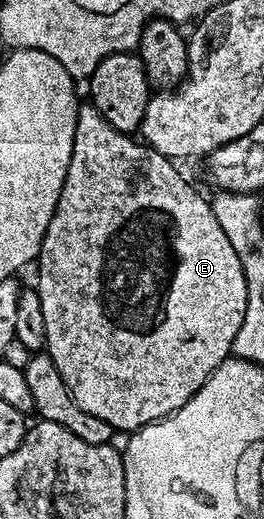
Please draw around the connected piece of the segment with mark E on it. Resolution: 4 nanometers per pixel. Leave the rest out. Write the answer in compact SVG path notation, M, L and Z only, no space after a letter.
M91 102L81 103L76 113L74 150L66 170L66 182L40 247L40 277L34 284L34 291L40 296L42 318L46 321L44 348L54 366L58 366L58 374L62 374L62 382L66 382L74 402L78 402L86 414L94 414L94 418L110 422L112 429L118 431L133 433L137 428L145 428L148 424L173 416L182 406L186 406L186 402L194 398L196 391L207 382L210 374L214 374L219 364L233 355L234 338L238 338L238 330L242 330L242 322L246 318L246 274L242 274L238 253L234 251L234 246L230 246L226 230L218 226L211 199L207 195L204 197L172 164L175 163L158 150L149 148L127 132L114 130L114 126L98 114Z

